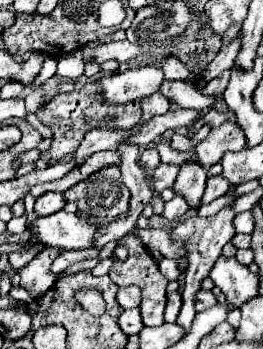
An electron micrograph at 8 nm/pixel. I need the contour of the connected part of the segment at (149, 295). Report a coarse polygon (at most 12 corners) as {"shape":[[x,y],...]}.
{"shape":[[136,234],[116,246],[108,276],[118,286],[142,290],[144,326],[164,324],[168,278]]}

